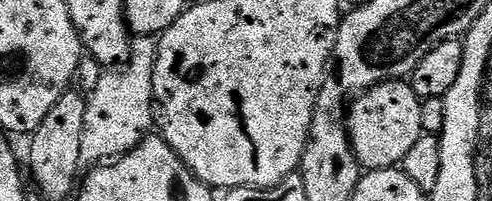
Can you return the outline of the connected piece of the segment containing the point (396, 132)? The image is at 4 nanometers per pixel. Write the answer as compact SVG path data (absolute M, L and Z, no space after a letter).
M406 80L384 81L350 102L347 115L347 133L360 166L364 170L394 169L409 155L413 143L424 136L421 127L423 102L411 90Z

